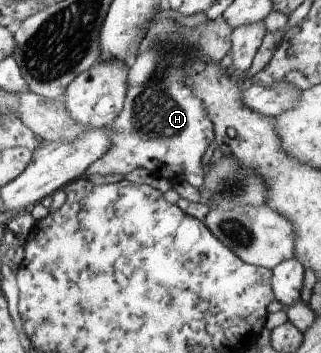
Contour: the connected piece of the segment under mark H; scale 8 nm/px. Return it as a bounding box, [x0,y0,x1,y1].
[84,16,233,191]

